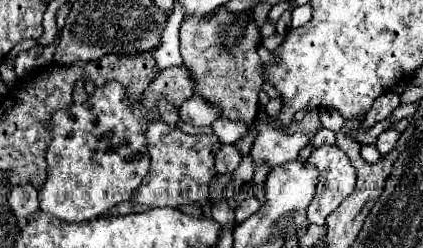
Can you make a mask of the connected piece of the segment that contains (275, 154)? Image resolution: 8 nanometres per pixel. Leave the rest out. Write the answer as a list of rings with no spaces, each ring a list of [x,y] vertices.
[[[259,113],[259,121],[261,121],[259,135],[251,149],[251,159],[257,169],[261,165],[269,165],[269,169],[273,169],[283,163],[289,163],[289,161],[297,159],[299,149],[303,149],[307,143],[311,143],[311,135],[305,135],[305,133],[287,135],[287,133],[275,129],[273,125],[265,123],[265,119],[267,119],[267,115]]]

